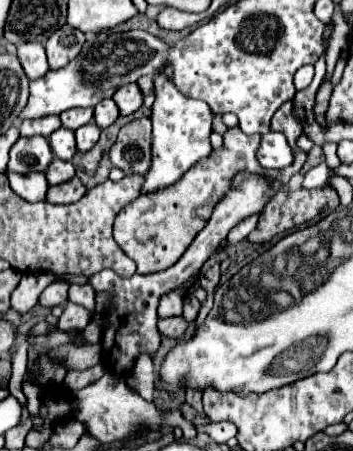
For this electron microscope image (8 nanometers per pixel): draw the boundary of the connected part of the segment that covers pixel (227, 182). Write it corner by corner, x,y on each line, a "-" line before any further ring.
285,102
273,114
271,130
285,134
289,140
289,146
293,146
293,150
295,150
295,162
287,170
263,170
255,158
255,150
259,148
261,136
257,136
257,134
247,136
241,132
239,126
233,126
223,134
221,150
213,150
207,158
199,160
175,184
161,188
157,192
141,194
139,198
129,202
119,212
119,216
115,218
113,236
115,236
115,242
121,246
121,250
137,264
139,274
151,274
151,272
165,270
183,256
183,250
187,250
187,246
193,242
193,238
203,230
203,226
211,218
213,208
231,190
231,182
233,182
235,174
249,172
249,174
263,176
271,182
287,184
289,178
303,168
303,164
307,160
307,152
297,148
297,138
303,134
303,124
293,114
293,102

